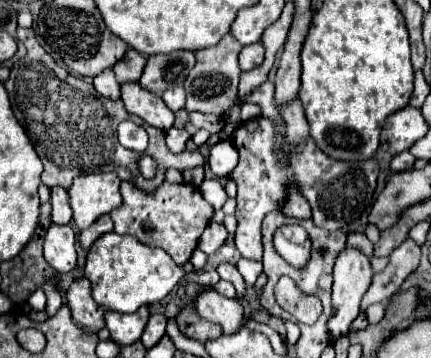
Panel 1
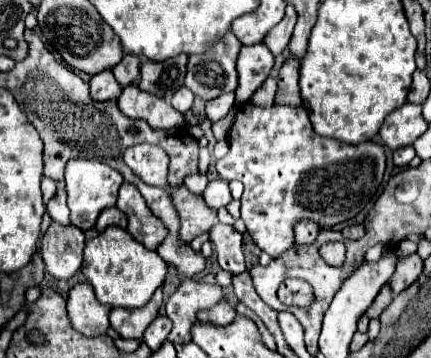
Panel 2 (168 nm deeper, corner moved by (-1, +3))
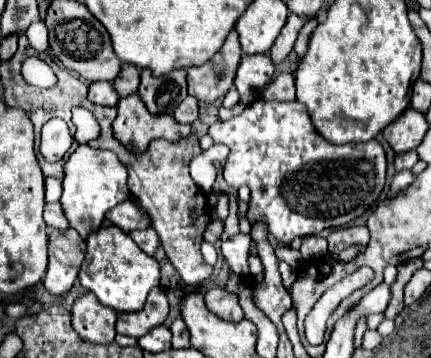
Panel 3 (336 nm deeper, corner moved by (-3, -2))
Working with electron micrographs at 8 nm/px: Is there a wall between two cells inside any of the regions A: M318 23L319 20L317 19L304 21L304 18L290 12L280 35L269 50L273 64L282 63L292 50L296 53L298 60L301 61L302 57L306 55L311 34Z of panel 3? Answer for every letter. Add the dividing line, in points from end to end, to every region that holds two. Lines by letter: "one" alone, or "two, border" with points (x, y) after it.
A: two, border (305, 21), (297, 33), (293, 49)

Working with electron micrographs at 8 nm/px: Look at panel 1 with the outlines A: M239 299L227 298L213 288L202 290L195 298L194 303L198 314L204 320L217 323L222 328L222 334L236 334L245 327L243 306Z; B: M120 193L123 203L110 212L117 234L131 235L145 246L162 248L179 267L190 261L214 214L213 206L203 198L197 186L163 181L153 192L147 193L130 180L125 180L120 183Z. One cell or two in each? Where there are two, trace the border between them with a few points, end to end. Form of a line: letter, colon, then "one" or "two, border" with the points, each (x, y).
A: one
B: one

